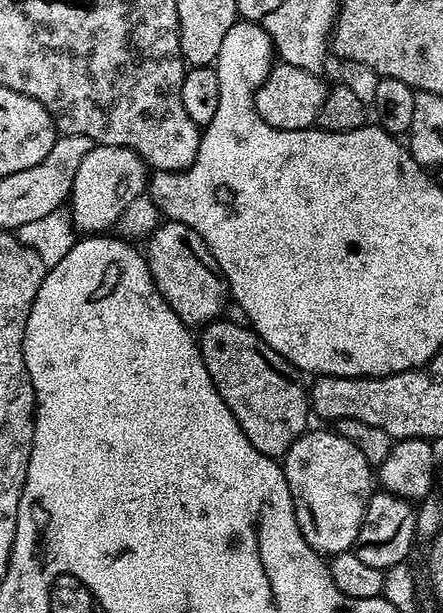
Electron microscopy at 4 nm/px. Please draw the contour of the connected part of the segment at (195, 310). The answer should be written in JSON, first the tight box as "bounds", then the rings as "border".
{"bounds":[147,220,231,326],"border":[[[165,220],[149,233],[147,243],[147,259],[155,286],[184,324],[204,326],[224,313],[231,300],[229,281],[219,270],[219,262],[215,262],[211,250],[207,250],[207,242],[191,226]]]}

